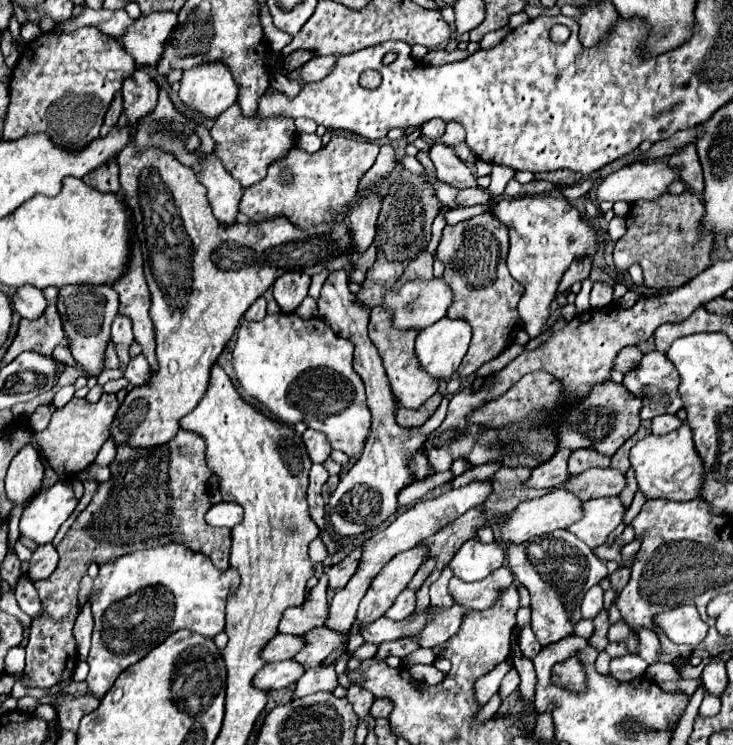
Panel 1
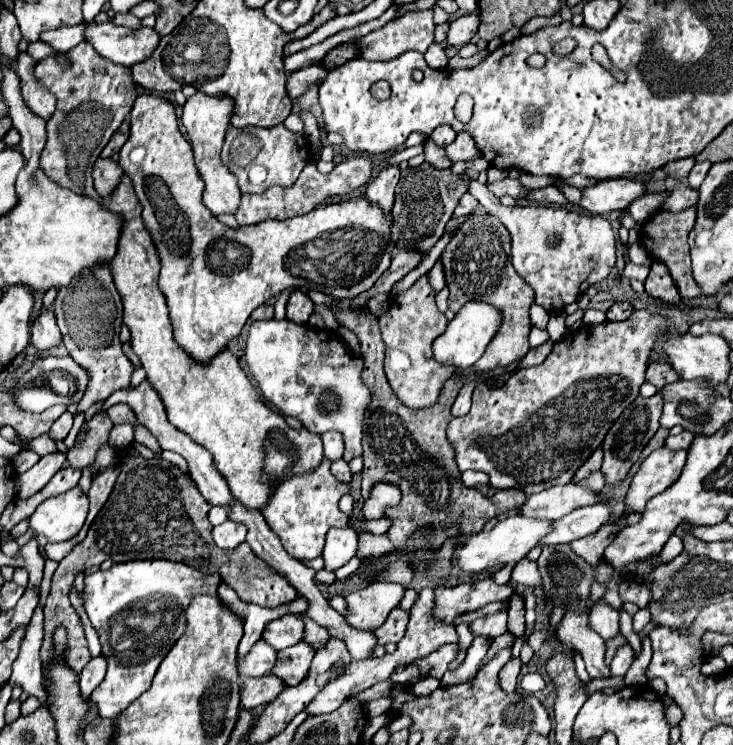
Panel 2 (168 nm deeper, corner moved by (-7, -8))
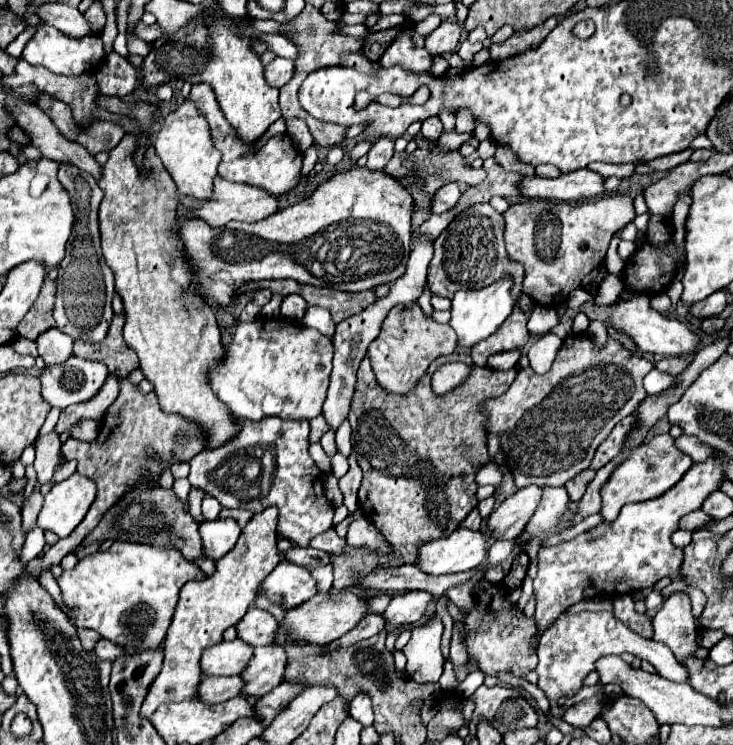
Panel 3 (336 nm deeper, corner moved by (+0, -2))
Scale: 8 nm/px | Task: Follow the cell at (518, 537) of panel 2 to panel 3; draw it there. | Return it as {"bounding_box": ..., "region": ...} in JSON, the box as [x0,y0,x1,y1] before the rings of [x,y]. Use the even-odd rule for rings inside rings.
{"bounding_box":[419,528,495,574],"region":[[[457,528],[453,534],[427,542],[419,548],[419,568],[427,574],[453,574],[479,566],[491,544],[495,544],[493,530]]]}

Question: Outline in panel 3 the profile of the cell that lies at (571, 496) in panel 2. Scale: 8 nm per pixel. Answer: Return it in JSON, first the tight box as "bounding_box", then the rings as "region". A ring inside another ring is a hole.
{"bounding_box":[487,486,541,540],"region":[[[527,486],[509,496],[487,520],[487,526],[495,530],[499,540],[509,540],[521,534],[529,518],[535,514],[541,502],[541,488]]]}

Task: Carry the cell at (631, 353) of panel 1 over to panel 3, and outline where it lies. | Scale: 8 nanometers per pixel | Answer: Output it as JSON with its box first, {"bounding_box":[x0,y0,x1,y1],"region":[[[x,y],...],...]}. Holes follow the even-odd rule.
{"bounding_box":[655,356,693,374],"region":[[[679,356],[679,358],[663,358],[663,360],[659,360],[659,362],[655,362],[655,368],[659,370],[659,372],[667,372],[667,374],[679,374],[679,372],[683,372],[685,370],[685,366],[689,364],[693,360],[693,356]]]}

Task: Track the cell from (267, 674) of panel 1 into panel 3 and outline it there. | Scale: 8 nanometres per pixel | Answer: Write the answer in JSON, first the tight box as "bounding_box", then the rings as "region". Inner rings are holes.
{"bounding_box":[199,676,245,704],"region":[[[205,676],[205,682],[201,682],[199,686],[199,696],[207,704],[217,704],[217,702],[225,702],[235,696],[241,696],[243,688],[245,688],[245,682],[239,676],[233,676],[233,678]]]}

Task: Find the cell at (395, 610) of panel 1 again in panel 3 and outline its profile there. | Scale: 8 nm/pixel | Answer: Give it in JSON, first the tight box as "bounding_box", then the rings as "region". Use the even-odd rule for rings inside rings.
{"bounding_box":[329,614,385,650],"region":[[[369,614],[369,616],[363,618],[361,624],[355,626],[351,632],[347,632],[345,636],[337,638],[335,642],[331,642],[329,650],[341,648],[341,646],[353,646],[353,644],[357,644],[357,642],[361,642],[361,640],[367,640],[367,638],[383,632],[383,630],[385,630],[385,618],[383,618],[383,614]]]}

